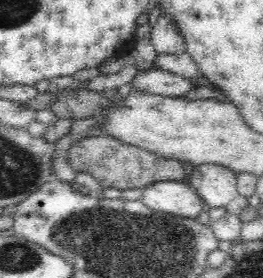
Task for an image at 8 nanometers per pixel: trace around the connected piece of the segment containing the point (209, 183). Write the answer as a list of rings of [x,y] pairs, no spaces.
[[[215,164],[192,167],[186,179],[206,208],[225,208],[238,195],[237,181],[235,172]]]

